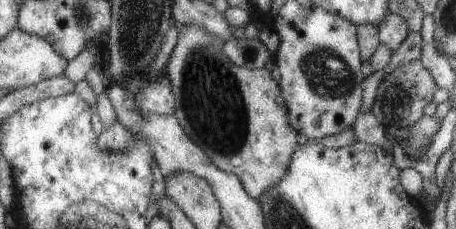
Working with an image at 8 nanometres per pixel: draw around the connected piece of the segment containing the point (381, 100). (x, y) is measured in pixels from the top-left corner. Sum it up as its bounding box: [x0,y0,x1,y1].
[370,60,438,128]

